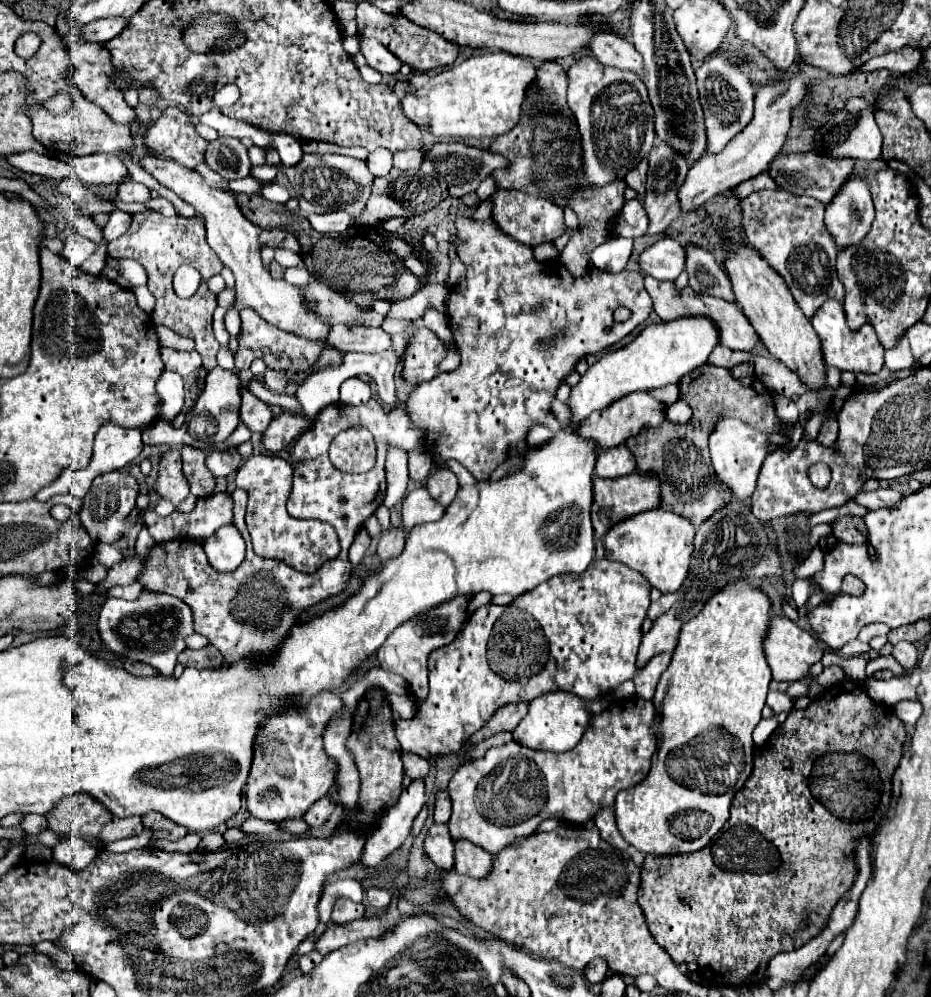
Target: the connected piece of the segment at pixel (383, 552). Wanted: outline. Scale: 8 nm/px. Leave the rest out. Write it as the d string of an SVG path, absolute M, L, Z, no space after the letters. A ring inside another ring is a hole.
M396 529L384 531L382 537L378 539L378 547L376 547L378 567L384 567L386 561L390 561L392 557L398 557L404 549L404 543L406 543L406 535L398 533Z

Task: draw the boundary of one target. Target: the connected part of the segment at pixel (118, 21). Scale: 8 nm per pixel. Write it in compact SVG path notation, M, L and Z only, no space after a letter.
M104 17L104 19L98 19L98 21L84 25L82 33L84 33L86 41L106 43L112 37L120 35L126 25L128 25L128 19L124 19L124 17Z

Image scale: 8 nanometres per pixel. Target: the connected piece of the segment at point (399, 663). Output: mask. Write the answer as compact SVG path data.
M472 595L454 597L454 599L450 599L450 601L440 603L438 607L430 609L428 613L418 615L420 619L418 619L418 617L412 617L412 619L404 621L402 625L398 625L398 627L388 635L388 639L384 641L384 645L378 649L380 667L402 675L402 677L408 681L410 691L416 695L414 699L416 699L418 703L428 695L428 667L426 667L428 655L430 655L434 649L448 645L448 643L458 635L458 631L462 629L464 621L466 621L466 611L468 611L470 599L472 599Z

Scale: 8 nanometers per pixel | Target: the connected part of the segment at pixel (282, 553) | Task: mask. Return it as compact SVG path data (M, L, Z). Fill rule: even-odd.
M252 455L236 471L236 485L248 493L245 522L256 555L286 561L302 573L314 573L324 561L340 551L336 531L316 519L294 519L286 513L286 501L292 493L292 463L278 455Z

